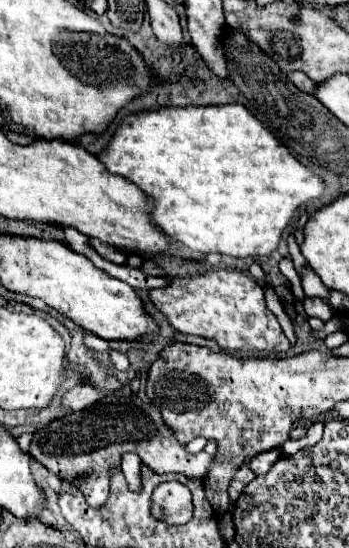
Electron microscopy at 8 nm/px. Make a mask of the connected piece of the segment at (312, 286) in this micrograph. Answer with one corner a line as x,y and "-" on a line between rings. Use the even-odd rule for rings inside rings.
304,265
302,273
300,273
300,281
302,281
302,289
304,289
306,297
318,297
318,299
322,299
322,301
326,301
330,305
330,291
328,291
328,287
322,285
320,277
308,265

